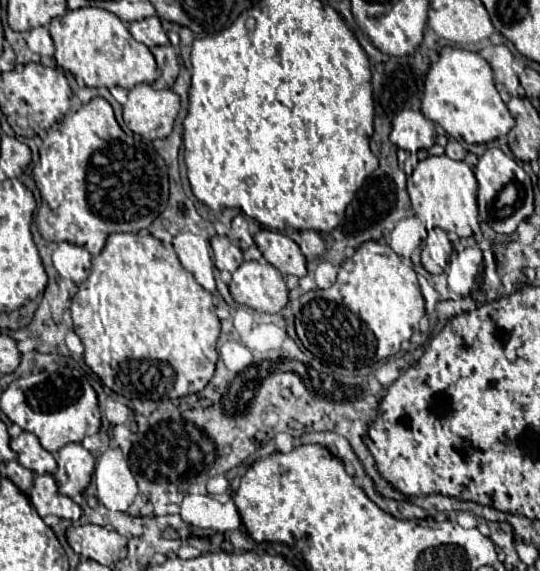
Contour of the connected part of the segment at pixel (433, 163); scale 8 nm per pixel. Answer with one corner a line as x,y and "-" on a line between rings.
446,155
426,157
416,165
414,173
408,177
408,193
416,217
420,217
426,223
432,223
434,227
446,233
456,233
458,237
472,235
470,223
472,219
478,217
476,191
478,191
478,181
472,169
464,161
452,161

